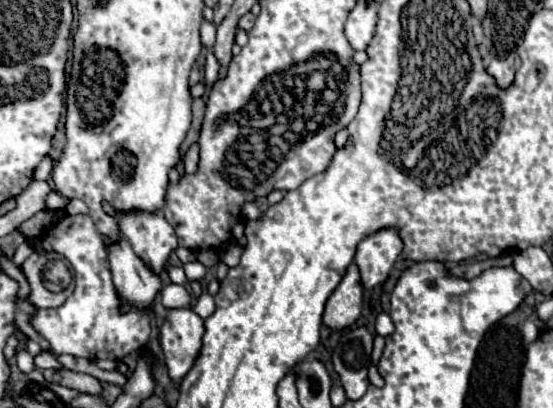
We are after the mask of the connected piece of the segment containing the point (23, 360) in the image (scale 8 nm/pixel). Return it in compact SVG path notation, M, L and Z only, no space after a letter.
M18 352L16 354L16 358L18 358L18 368L22 370L22 372L32 372L36 366L34 366L34 356L30 356L28 352Z

